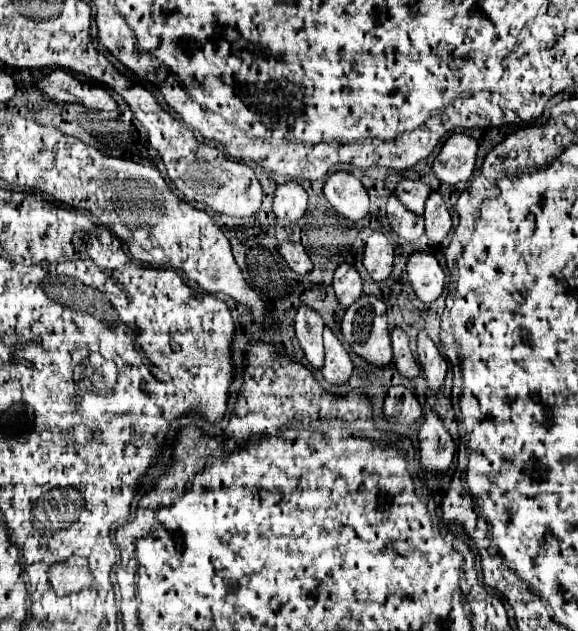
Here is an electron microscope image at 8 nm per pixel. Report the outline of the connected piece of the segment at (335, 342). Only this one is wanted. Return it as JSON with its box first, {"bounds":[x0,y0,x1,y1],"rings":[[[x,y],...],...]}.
{"bounds":[321,329,353,385],"rings":[[[325,329],[325,365],[321,369],[323,379],[329,385],[347,385],[353,373],[351,357],[347,355],[343,343],[331,333],[331,329]]]}

